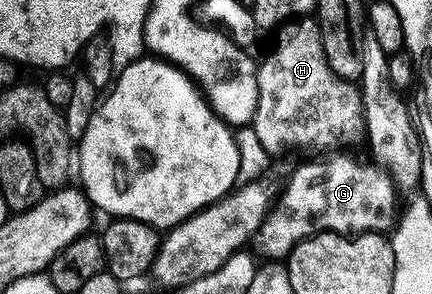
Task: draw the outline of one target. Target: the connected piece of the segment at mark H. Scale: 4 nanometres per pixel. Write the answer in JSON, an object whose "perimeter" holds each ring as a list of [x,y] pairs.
{"perimeter":[[[300,18],[300,19],[297,19],[295,21],[295,23],[293,23],[291,25],[291,27],[292,26],[293,26],[293,28],[290,29],[289,32],[286,33],[285,36],[281,38],[280,45],[278,45],[277,48],[276,48],[276,53],[274,53],[273,56],[270,57],[269,60],[265,62],[265,64],[261,63],[259,65],[260,98],[259,98],[259,106],[257,108],[257,116],[256,116],[255,121],[254,121],[254,129],[256,128],[256,132],[254,132],[255,139],[259,140],[262,147],[264,147],[264,149],[267,150],[269,152],[269,154],[276,154],[276,152],[308,152],[308,151],[311,150],[311,148],[313,148],[313,150],[316,151],[316,152],[326,152],[326,153],[322,153],[322,154],[328,154],[328,153],[331,153],[333,150],[336,150],[336,149],[331,150],[331,148],[336,148],[336,147],[339,146],[339,144],[341,144],[341,146],[344,147],[344,148],[341,148],[341,149],[348,150],[348,147],[350,147],[351,144],[358,143],[360,139],[361,139],[361,141],[363,141],[365,139],[365,136],[366,136],[366,123],[364,121],[364,102],[363,102],[363,99],[362,99],[361,89],[359,87],[357,87],[357,85],[355,83],[353,83],[353,81],[344,80],[343,77],[339,76],[339,74],[337,74],[336,71],[333,70],[331,65],[328,64],[328,58],[327,58],[327,55],[324,52],[324,42],[323,42],[322,38],[320,37],[320,26],[319,26],[319,23],[317,23],[317,21],[315,19]]]}

